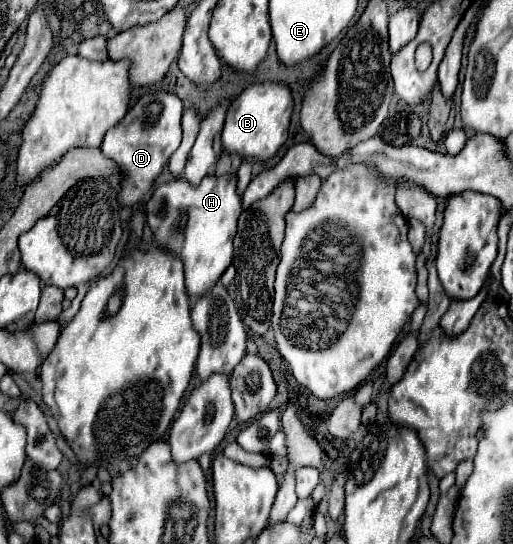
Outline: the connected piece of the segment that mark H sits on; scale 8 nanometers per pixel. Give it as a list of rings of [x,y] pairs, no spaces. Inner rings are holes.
[[[233,173],[207,175],[197,187],[185,179],[175,179],[159,185],[147,201],[147,221],[155,243],[183,259],[185,285],[191,297],[201,297],[231,265],[239,215],[241,197],[237,195],[237,175]]]

